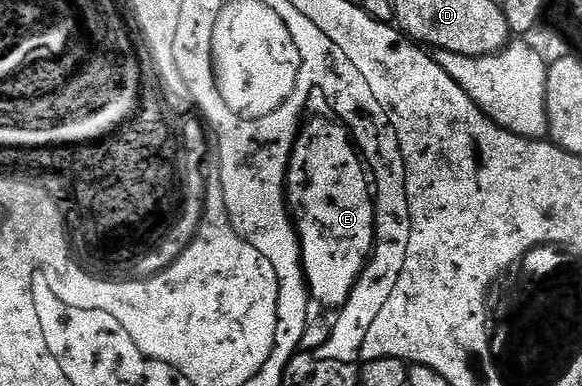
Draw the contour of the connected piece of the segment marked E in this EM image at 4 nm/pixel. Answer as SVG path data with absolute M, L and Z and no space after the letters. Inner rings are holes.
M314 122L313 126L310 126L305 132L305 136L301 138L301 142L293 145L293 151L289 157L289 170L285 174L285 201L289 207L293 227L297 229L297 238L301 241L301 269L305 272L305 284L309 288L310 299L316 305L318 302L321 306L334 306L334 308L344 306L347 299L352 296L353 288L357 285L359 276L370 260L375 241L375 194L371 189L371 178L367 173L366 163L350 135L348 126L337 129L325 122Z

